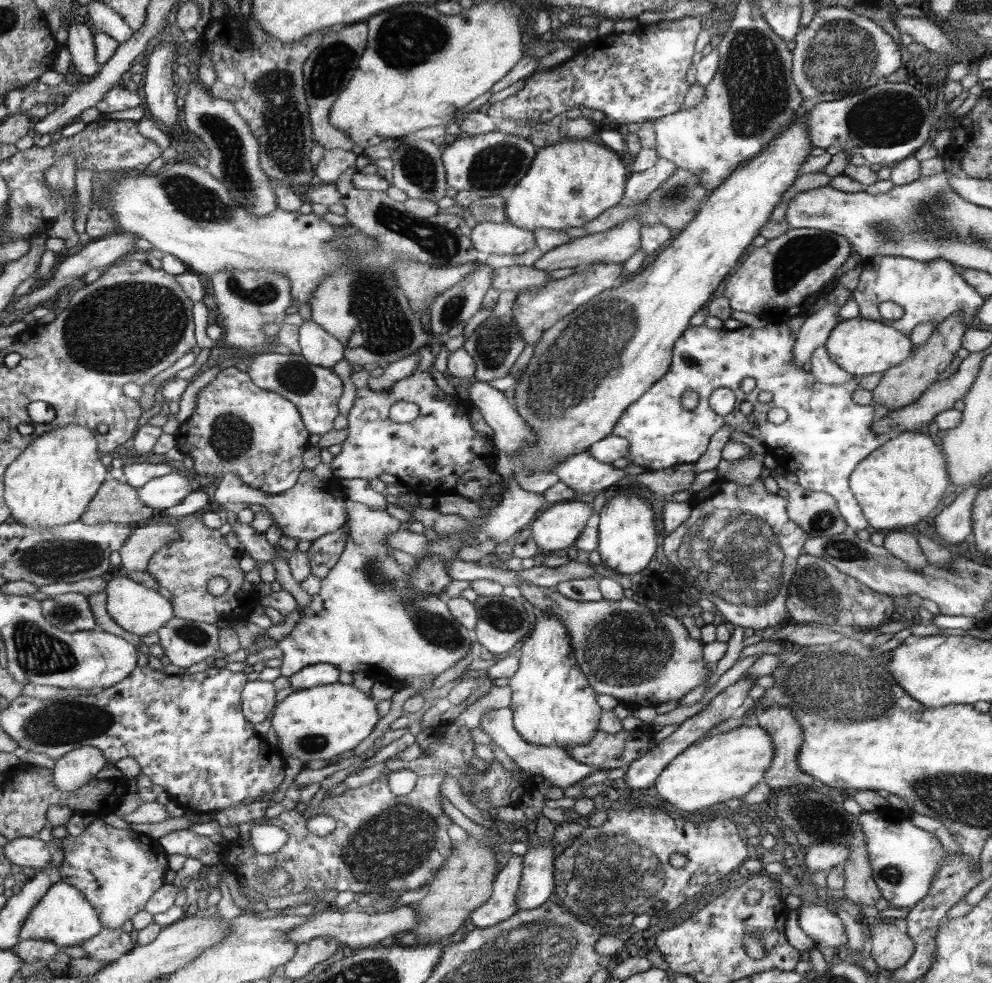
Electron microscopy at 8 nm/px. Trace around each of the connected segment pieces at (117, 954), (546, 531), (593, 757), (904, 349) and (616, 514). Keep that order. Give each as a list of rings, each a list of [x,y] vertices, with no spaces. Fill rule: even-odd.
[[[103,928],[103,931],[79,946],[86,952],[86,958],[108,965],[128,954],[128,950],[137,945],[122,928]]]
[[[565,501],[541,511],[530,523],[532,536],[540,551],[551,554],[578,542],[590,518],[596,517],[584,502]]]
[[[638,727],[634,730],[624,730],[616,734],[596,731],[596,735],[588,744],[566,745],[566,749],[574,760],[582,761],[596,767],[598,770],[614,770],[626,768],[636,759],[646,755],[655,746],[652,733],[657,731],[650,727]]]
[[[856,317],[844,319],[830,331],[824,348],[830,360],[853,376],[864,376],[877,372],[890,371],[892,367],[904,362],[914,350],[910,336],[899,329],[881,321]]]
[[[614,493],[611,500],[597,515],[598,548],[602,565],[622,574],[642,573],[652,563],[654,552],[658,550],[654,510],[647,500],[633,493]]]

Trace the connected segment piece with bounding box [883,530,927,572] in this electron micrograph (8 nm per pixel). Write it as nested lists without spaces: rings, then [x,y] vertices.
[[[891,531],[884,537],[884,547],[913,570],[923,570],[927,566],[927,557],[918,544],[918,539],[906,531]]]

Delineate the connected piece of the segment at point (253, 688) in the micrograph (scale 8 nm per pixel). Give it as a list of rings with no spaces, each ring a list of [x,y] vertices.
[[[247,681],[243,688],[242,708],[252,724],[258,724],[271,716],[275,708],[278,690],[272,681]]]

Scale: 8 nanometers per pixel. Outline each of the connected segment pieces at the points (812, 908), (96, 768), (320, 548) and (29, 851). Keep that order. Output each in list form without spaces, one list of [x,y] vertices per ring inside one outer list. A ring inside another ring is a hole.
[[[804,903],[799,909],[800,928],[816,946],[838,950],[843,946],[849,946],[844,922],[836,913],[832,914],[826,906],[811,903]]]
[[[86,745],[55,761],[52,780],[62,791],[73,791],[94,779],[104,766],[106,755],[99,748]]]
[[[348,525],[330,535],[324,534],[312,541],[307,556],[310,558],[311,574],[324,579],[328,572],[339,562],[348,538]]]
[[[38,836],[12,839],[6,847],[6,856],[12,860],[12,864],[28,866],[37,871],[48,867],[52,860],[48,845]]]

